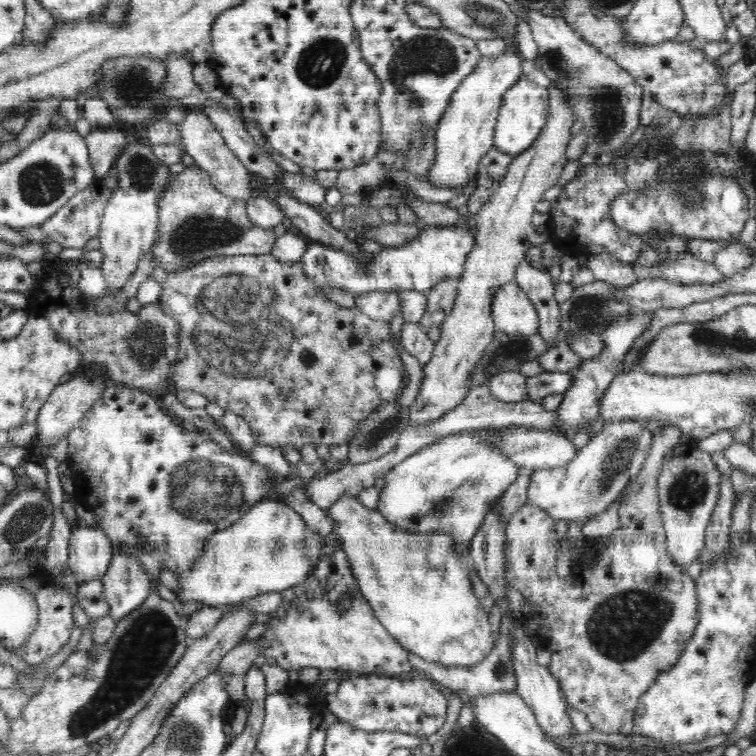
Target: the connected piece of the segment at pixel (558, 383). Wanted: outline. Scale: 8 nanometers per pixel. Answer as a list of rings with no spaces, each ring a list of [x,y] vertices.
[[[544,371],[536,376],[526,378],[526,396],[539,400],[543,396],[559,394],[562,396],[572,386],[572,374]]]

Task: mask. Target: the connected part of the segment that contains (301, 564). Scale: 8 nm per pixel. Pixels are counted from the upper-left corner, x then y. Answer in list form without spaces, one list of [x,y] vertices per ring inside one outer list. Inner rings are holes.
[[[264,500],[250,507],[245,515],[235,520],[222,531],[214,531],[205,540],[205,551],[197,556],[191,565],[178,578],[178,591],[175,592],[179,602],[198,602],[222,607],[225,604],[236,605],[249,598],[267,592],[282,592],[302,584],[317,567],[324,536],[318,536],[307,527],[305,520],[286,502]]]

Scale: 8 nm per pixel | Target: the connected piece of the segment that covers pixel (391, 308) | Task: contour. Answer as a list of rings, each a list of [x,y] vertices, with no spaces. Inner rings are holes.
[[[396,291],[364,292],[355,297],[355,307],[369,318],[386,323],[401,312],[401,297]]]

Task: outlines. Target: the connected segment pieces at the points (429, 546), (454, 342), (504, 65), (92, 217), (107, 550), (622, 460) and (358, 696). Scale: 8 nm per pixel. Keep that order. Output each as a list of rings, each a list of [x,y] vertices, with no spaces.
[[[342,496],[340,500],[336,500],[330,508],[326,509],[326,514],[330,515],[330,519],[334,521],[334,533],[339,536],[338,548],[342,548],[342,551],[348,556],[350,561],[350,567],[352,567],[352,575],[357,580],[358,589],[362,596],[370,603],[370,608],[374,611],[378,620],[386,627],[386,630],[394,636],[394,638],[409,652],[417,654],[422,660],[428,662],[437,662],[447,667],[460,667],[468,668],[481,663],[494,648],[494,634],[490,623],[488,623],[487,615],[480,607],[479,598],[473,593],[472,583],[470,583],[469,572],[472,570],[472,562],[469,556],[462,556],[453,552],[453,538],[447,534],[447,532],[426,532],[425,535],[420,534],[408,534],[407,530],[388,522],[378,510],[369,509],[365,507],[361,501],[358,501],[354,496]]]
[[[551,83],[548,92],[550,109],[541,134],[531,147],[513,157],[489,201],[475,216],[475,244],[466,256],[464,270],[458,280],[454,309],[442,324],[442,334],[435,343],[432,359],[423,366],[424,381],[409,406],[409,424],[428,426],[462,404],[471,389],[471,377],[497,332],[491,314],[494,292],[502,284],[515,280],[518,264],[525,260],[526,252],[532,246],[540,247],[544,242],[553,240],[551,235],[540,235],[534,230],[532,214],[535,213],[534,206],[544,199],[544,192],[560,182],[562,170],[569,162],[566,151],[573,137],[570,130],[576,122],[576,115],[569,96],[558,85]]]
[[[507,43],[503,54],[491,58],[482,55],[477,67],[474,67],[471,74],[466,76],[458,85],[458,88],[453,92],[448,108],[446,108],[442,118],[435,126],[434,145],[436,145],[436,156],[432,168],[430,168],[428,176],[426,176],[431,184],[438,188],[463,187],[470,180],[476,179],[479,172],[480,159],[494,147],[494,129],[503,104],[504,93],[523,76],[523,59],[520,53],[517,53],[517,50],[514,51],[511,43]]]
[[[104,175],[97,177],[92,186],[77,192],[70,198],[64,206],[61,206],[50,218],[37,225],[28,225],[27,227],[17,229],[29,242],[39,242],[46,246],[49,242],[58,242],[63,248],[83,248],[86,242],[91,238],[99,236],[101,227],[101,218],[104,209],[109,203],[111,192],[116,188],[116,178]]]
[[[98,526],[72,528],[68,540],[69,568],[78,584],[101,580],[113,557],[112,541]]]
[[[641,420],[607,422],[602,432],[596,433],[566,466],[536,469],[531,474],[527,503],[548,511],[554,521],[566,520],[569,524],[577,520],[582,528],[589,518],[604,512],[624,487],[638,476],[652,444],[652,432],[642,425]]]
[[[377,674],[344,676],[336,692],[326,696],[324,704],[338,719],[366,732],[434,734],[446,724],[448,716],[448,701],[440,691],[438,683],[419,677],[400,679]]]

